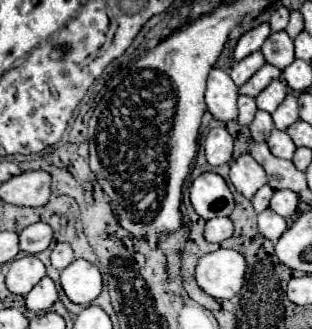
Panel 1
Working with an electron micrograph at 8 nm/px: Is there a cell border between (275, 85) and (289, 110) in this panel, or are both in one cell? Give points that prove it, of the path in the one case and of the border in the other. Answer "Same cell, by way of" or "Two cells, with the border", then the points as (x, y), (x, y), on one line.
Two cells, with the border (272, 114), (277, 110), (277, 107), (279, 107), (279, 105), (283, 103), (289, 91)

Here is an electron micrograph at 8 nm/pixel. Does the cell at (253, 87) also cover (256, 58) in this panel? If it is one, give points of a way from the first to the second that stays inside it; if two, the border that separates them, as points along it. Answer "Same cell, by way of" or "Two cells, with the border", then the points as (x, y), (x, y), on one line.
Two cells, with the border (238, 88), (249, 81), (266, 62)

